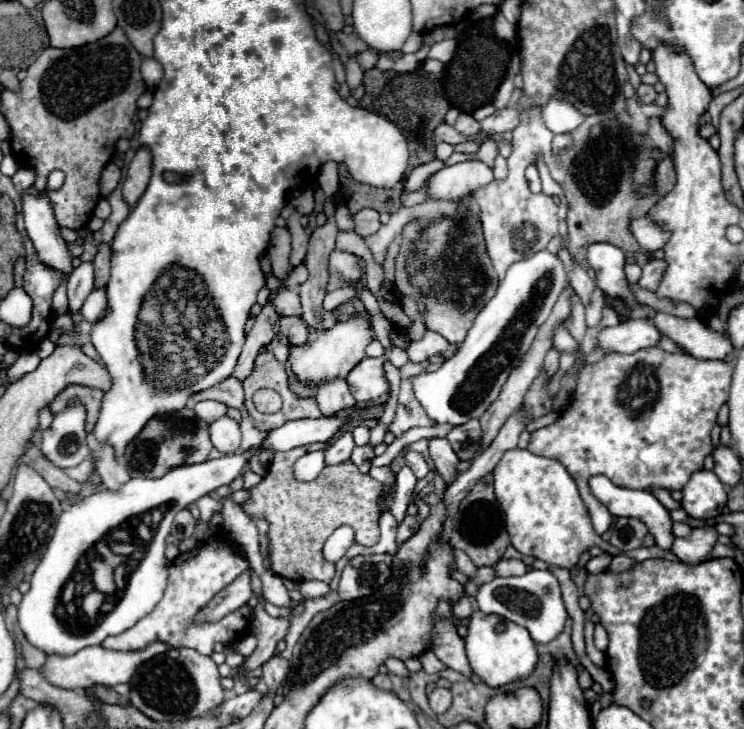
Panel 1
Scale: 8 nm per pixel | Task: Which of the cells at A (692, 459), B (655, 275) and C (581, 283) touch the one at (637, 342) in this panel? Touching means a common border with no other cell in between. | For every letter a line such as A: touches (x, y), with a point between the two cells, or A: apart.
A: touches (631, 352)
B: apart
C: apart

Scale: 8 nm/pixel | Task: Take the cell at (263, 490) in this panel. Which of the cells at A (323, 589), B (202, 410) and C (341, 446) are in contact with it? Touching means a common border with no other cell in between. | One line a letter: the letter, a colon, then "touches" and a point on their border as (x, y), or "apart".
A: touches (316, 579)
B: apart
C: touches (338, 464)

